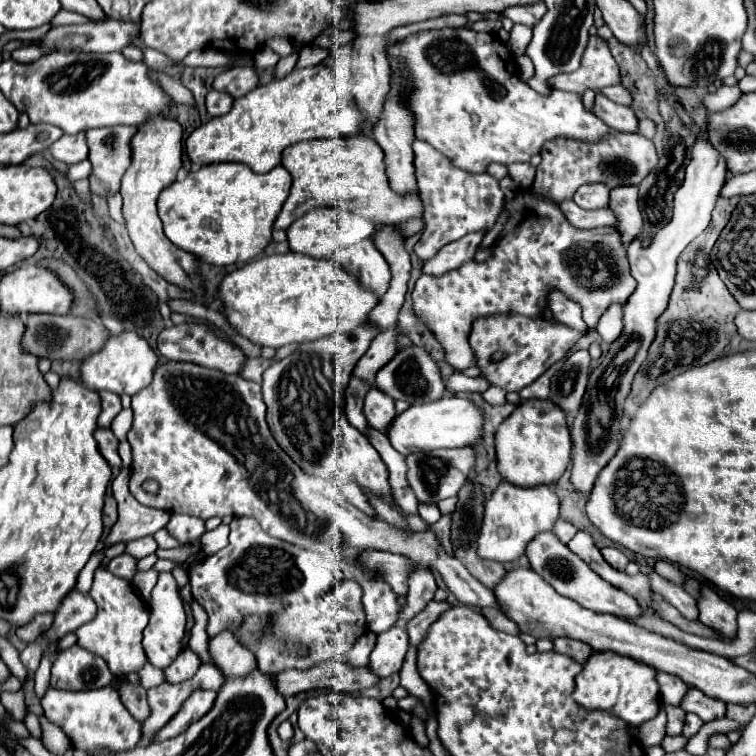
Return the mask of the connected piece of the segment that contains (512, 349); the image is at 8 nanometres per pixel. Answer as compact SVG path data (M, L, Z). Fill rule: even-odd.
M487 315L475 319L469 335L469 343L473 355L477 359L477 367L481 377L489 381L491 387L501 387L505 391L521 391L523 387L531 385L537 377L541 377L551 365L565 359L569 349L581 339L581 335L571 329L563 327L557 319L545 317L523 317L523 315ZM493 351L505 351L507 357L503 361L493 363Z

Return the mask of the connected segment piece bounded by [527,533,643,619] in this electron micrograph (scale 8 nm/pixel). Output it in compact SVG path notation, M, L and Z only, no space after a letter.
M551 533L537 535L529 543L529 547L527 547L527 559L531 563L531 569L535 573L539 573L551 587L555 587L555 591L559 595L571 597L573 601L577 601L585 609L591 609L595 613L611 613L615 617L625 617L625 619L635 619L635 617L643 615L641 605L631 595L627 595L625 591L621 591L621 589L613 587L611 583L607 583L605 579L601 579L591 567L587 567L585 561L581 561L575 553L571 553L569 547L563 545Z

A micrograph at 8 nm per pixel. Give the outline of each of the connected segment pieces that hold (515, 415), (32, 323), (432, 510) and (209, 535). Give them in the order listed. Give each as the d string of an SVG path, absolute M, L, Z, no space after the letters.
M549 399L521 401L497 429L495 449L497 469L505 481L521 487L557 483L565 473L571 455L571 433L565 413L559 411L559 407L553 407Z
M31 313L25 317L25 333L23 333L23 351L37 355L39 359L49 361L75 361L85 359L91 353L99 351L109 337L109 331L87 317L75 317L75 315L37 315Z
M419 505L419 517L423 519L423 521L427 521L427 525L431 527L433 523L437 523L439 521L439 517L441 517L441 513L439 513L439 509L437 509L437 505Z
M219 525L217 529L203 533L203 539L199 539L201 551L205 555L213 555L215 551L227 547L227 543L229 543L227 537L229 537L229 525Z

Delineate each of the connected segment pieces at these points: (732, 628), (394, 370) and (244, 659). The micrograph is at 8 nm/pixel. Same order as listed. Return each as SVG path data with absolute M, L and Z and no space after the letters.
M703 585L699 605L699 621L717 635L721 635L727 641L733 641L737 635L737 611L727 601L723 601L709 585Z
M401 347L399 353L377 373L375 387L387 393L389 397L393 397L395 401L401 399L401 401L407 401L409 405L437 401L445 395L439 365L431 359L431 355L423 347Z
M221 633L215 637L215 641L211 639L209 649L215 665L229 677L249 675L257 669L255 655L251 655L237 639L233 639L231 633Z

